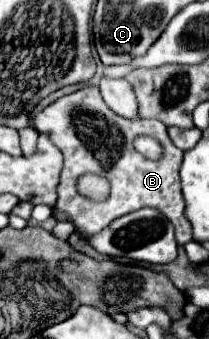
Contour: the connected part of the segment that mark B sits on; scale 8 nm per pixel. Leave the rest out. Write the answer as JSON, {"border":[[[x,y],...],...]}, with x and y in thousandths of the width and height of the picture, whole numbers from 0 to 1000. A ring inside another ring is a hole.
{"border":[[[407,257],[273,292],[254,310],[177,333],[177,351],[158,351],[158,363],[187,392],[244,404],[244,416],[292,440],[311,463],[292,540],[273,552],[282,587],[263,611],[292,628],[311,628],[388,687],[407,693],[474,687],[483,676],[512,676],[522,658],[541,658],[560,640],[589,640],[684,611],[742,611],[837,664],[837,699],[856,723],[885,723],[923,705],[923,670],[885,640],[885,587],[866,575],[866,534],[856,534],[876,445],[828,428],[828,416],[799,398],[799,375],[780,375],[770,357],[751,351],[598,357],[598,345],[560,345],[560,333],[541,333],[502,310],[464,257]],[[656,398],[722,398],[761,410],[761,422],[789,440],[780,469],[722,475],[665,457],[636,440],[636,410]],[[397,510],[493,516],[531,540],[531,575],[512,581],[512,593],[493,593],[493,605],[416,593],[397,575],[368,569],[368,522],[388,522]]]}

